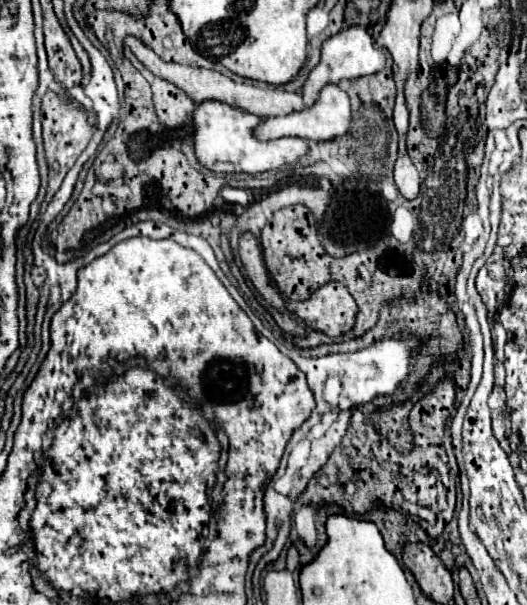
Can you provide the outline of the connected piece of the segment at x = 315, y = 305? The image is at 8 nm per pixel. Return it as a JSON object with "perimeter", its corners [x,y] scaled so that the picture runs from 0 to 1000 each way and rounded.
{"perimeter":[[[622,468],[592,484],[577,501],[546,498],[546,511],[558,514],[577,537],[611,547],[626,557],[645,557],[676,534],[679,504],[660,478],[645,468]]]}

